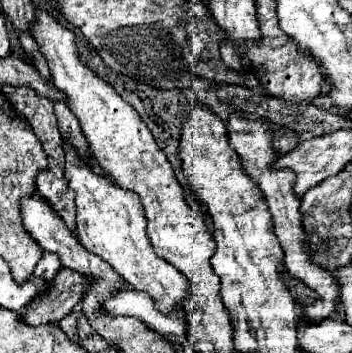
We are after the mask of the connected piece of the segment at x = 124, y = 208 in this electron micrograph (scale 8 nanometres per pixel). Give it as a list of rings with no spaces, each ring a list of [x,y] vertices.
[[[64,141],[64,151],[66,151],[68,187],[76,193],[76,205],[78,205],[76,235],[82,247],[102,257],[106,263],[110,263],[110,267],[126,283],[130,283],[132,289],[146,291],[162,313],[170,315],[174,307],[184,309],[186,295],[188,295],[188,281],[176,267],[172,267],[162,257],[158,257],[154,249],[148,245],[146,217],[138,195],[112,185],[110,179],[102,175],[96,175],[90,169],[88,161],[80,161],[76,151],[66,141]]]

